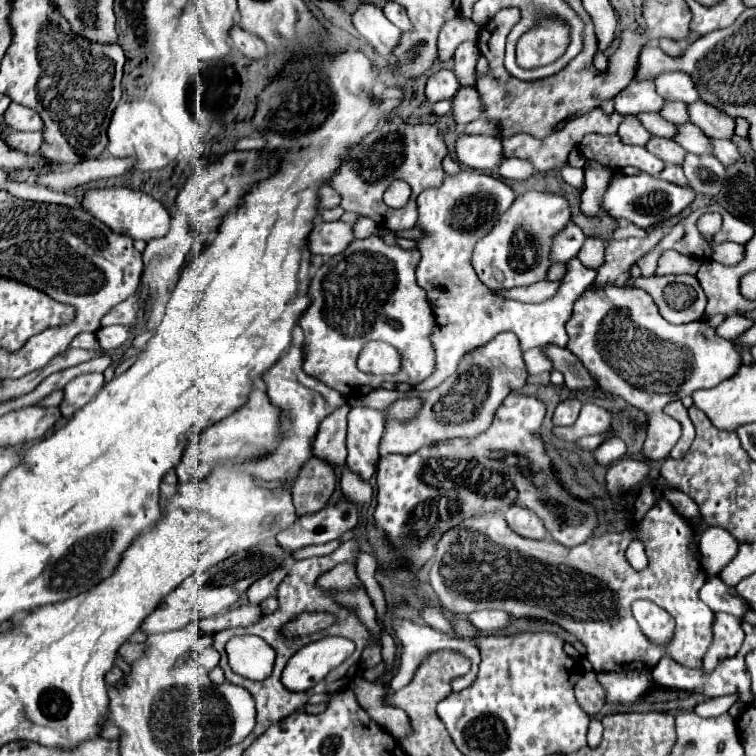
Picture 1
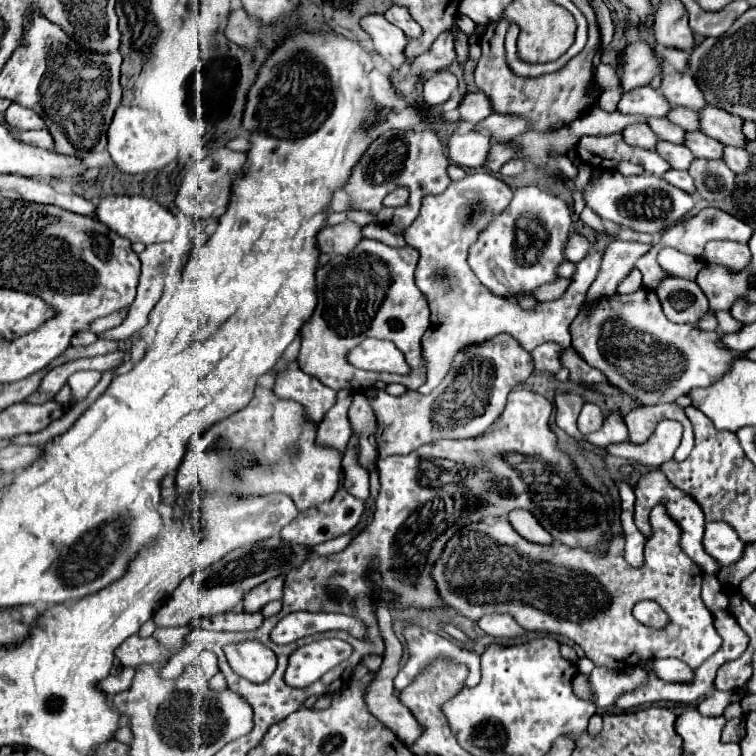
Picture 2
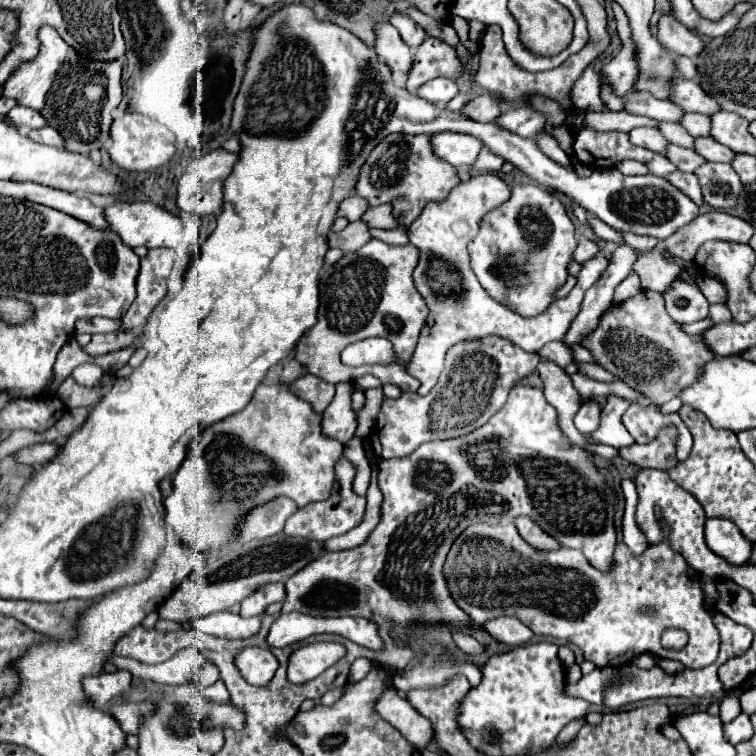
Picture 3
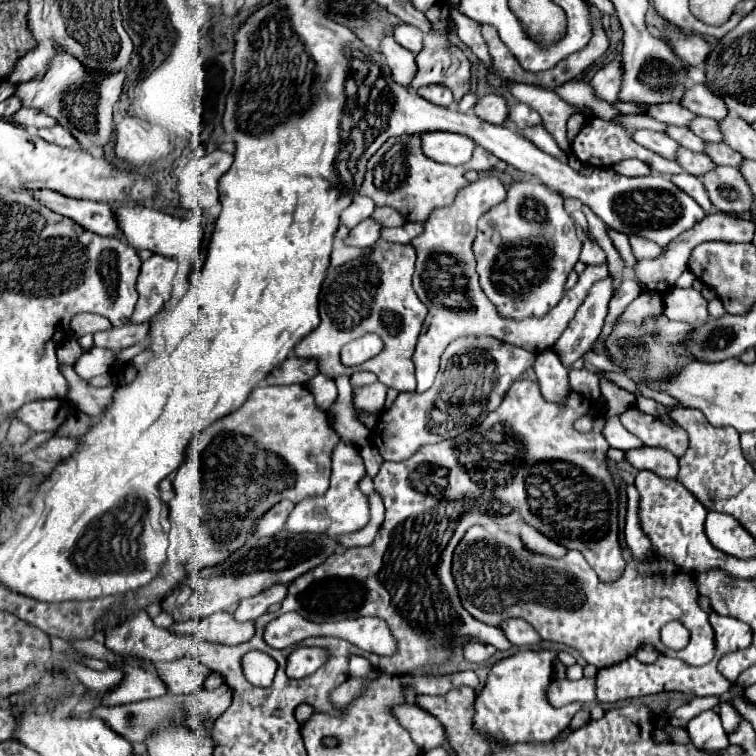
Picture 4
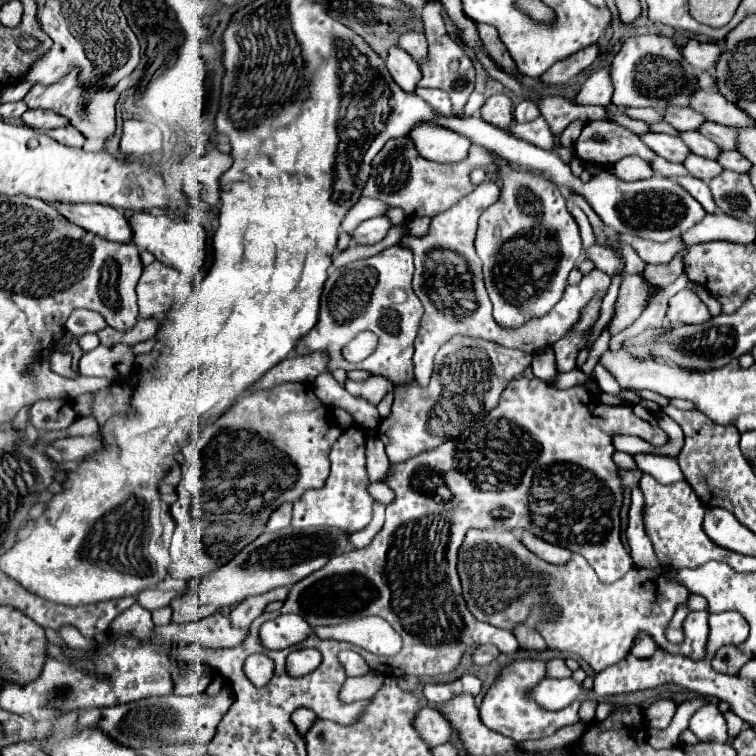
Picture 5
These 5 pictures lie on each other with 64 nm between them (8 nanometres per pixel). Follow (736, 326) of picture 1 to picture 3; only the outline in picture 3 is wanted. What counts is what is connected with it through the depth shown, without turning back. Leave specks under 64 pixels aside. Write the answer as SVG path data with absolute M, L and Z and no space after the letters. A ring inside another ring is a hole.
M714 304L710 306L710 318L714 324L722 324L722 322L732 322L732 316L728 312L728 308L724 304Z

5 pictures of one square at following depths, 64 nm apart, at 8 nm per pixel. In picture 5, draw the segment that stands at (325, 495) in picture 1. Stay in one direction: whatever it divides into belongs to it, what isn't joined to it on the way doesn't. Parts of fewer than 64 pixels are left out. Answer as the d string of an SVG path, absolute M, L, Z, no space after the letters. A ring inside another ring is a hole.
M280 384L272 390L244 394L240 404L234 404L224 416L204 428L202 450L200 444L194 448L194 438L182 450L182 478L176 486L178 500L170 506L170 514L176 526L184 530L186 546L182 550L182 560L174 564L178 570L170 570L170 574L174 578L192 580L228 564L240 548L248 546L264 532L264 524L276 506L298 500L306 490L324 488L330 474L328 454L340 434L340 424L334 420L332 412L320 404L308 384Z

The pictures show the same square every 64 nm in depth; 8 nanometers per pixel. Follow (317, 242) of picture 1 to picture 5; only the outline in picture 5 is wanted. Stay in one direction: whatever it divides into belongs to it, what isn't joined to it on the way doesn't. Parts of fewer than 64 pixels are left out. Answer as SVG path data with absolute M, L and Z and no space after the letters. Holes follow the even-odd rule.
M386 216L370 218L354 230L354 242L356 244L376 244L388 234L388 230L390 230L390 222Z

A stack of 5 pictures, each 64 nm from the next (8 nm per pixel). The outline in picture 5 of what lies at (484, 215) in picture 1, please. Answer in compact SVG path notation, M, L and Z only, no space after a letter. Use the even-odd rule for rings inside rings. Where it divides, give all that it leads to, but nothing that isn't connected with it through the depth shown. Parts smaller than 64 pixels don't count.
M486 178L482 184L478 184L470 194L458 200L450 210L434 216L434 222L430 222L430 232L422 238L406 236L402 238L402 246L410 248L414 252L414 264L418 266L414 272L412 287L420 302L424 304L424 318L420 324L420 334L416 336L416 352L414 352L414 372L416 382L420 386L428 386L434 370L434 356L438 354L440 346L446 344L452 336L472 336L472 338L484 338L492 340L506 348L518 348L524 352L536 352L540 348L530 346L552 346L556 340L568 332L568 328L576 322L576 316L580 316L582 309L594 296L604 296L611 284L608 274L594 268L588 274L584 274L577 285L567 285L562 300L552 308L550 314L542 318L532 318L520 328L502 328L496 324L492 316L492 304L486 294L484 282L482 282L482 264L474 250L474 238L476 238L476 224L480 214L492 206L500 198L500 186ZM362 332L350 344L344 346L342 356L348 362L362 362L376 350L376 344L378 344L378 338L374 332Z

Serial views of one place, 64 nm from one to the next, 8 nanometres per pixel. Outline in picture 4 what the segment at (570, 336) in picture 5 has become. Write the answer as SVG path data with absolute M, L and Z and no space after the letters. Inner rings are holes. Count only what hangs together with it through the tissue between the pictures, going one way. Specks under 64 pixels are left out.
M612 276L596 282L590 288L584 304L578 308L570 326L554 344L566 368L570 368L572 362L576 362L598 340L604 326L604 318L608 314L608 302L612 294L614 294Z

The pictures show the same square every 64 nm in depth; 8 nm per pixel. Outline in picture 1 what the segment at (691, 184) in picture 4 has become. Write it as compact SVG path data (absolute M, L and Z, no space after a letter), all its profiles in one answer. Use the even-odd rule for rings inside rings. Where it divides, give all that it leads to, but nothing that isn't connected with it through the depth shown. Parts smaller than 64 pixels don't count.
M666 164L666 168L664 168L658 176L660 176L662 180L674 182L674 184L678 184L678 186L686 186L686 184L688 184L688 180L686 180L686 176L684 176L682 168L680 168L680 166L676 166L676 164Z

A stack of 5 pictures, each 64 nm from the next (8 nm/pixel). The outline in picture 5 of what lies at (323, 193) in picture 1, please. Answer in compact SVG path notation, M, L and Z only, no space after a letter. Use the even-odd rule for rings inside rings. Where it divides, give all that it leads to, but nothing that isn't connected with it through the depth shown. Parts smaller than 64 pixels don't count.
M362 196L362 198L348 210L348 216L344 216L344 220L342 220L342 230L346 230L348 234L352 234L354 228L356 228L360 222L364 222L364 220L368 220L368 218L374 218L374 216L382 216L386 210L388 210L388 206L384 206L380 200Z

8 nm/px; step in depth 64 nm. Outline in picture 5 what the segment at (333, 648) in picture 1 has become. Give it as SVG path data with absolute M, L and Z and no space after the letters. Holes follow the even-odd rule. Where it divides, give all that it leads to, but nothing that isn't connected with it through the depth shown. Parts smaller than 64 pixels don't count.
M304 648L304 650L294 650L288 654L286 660L286 672L290 676L306 676L308 672L316 670L322 662L322 654L314 648Z

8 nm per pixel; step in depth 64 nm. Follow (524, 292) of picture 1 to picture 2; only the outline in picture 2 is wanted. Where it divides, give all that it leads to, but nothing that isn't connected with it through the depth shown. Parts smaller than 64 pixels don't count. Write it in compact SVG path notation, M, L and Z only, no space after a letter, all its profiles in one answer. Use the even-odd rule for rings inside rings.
M558 278L554 282L548 282L544 286L538 286L530 292L530 296L536 300L536 302L546 302L546 300L554 300L558 296L562 296L562 292L566 290L568 286L568 280L566 278Z

